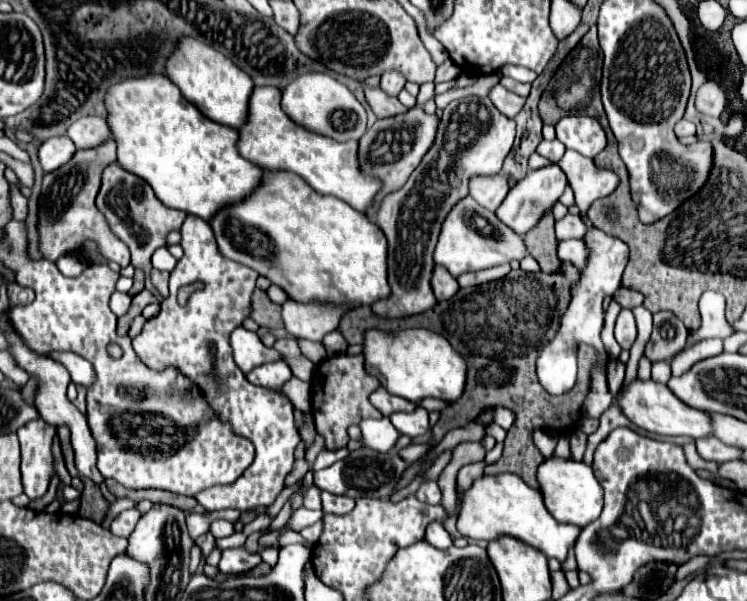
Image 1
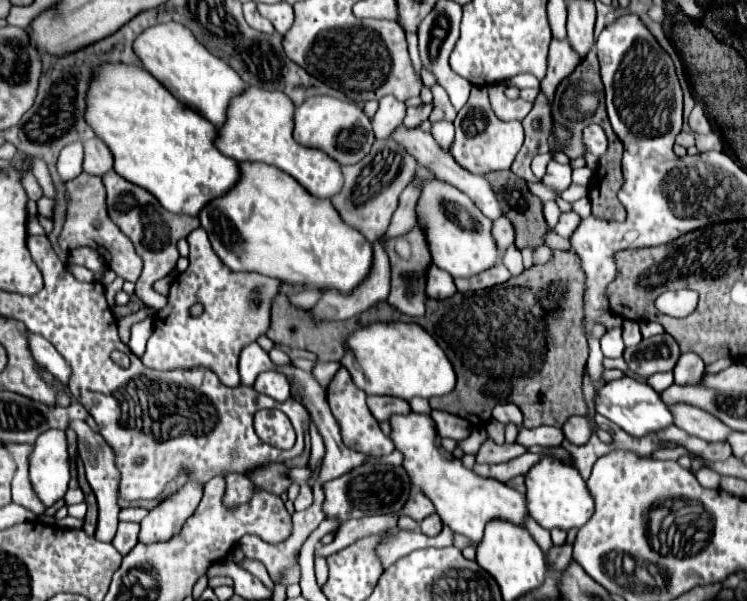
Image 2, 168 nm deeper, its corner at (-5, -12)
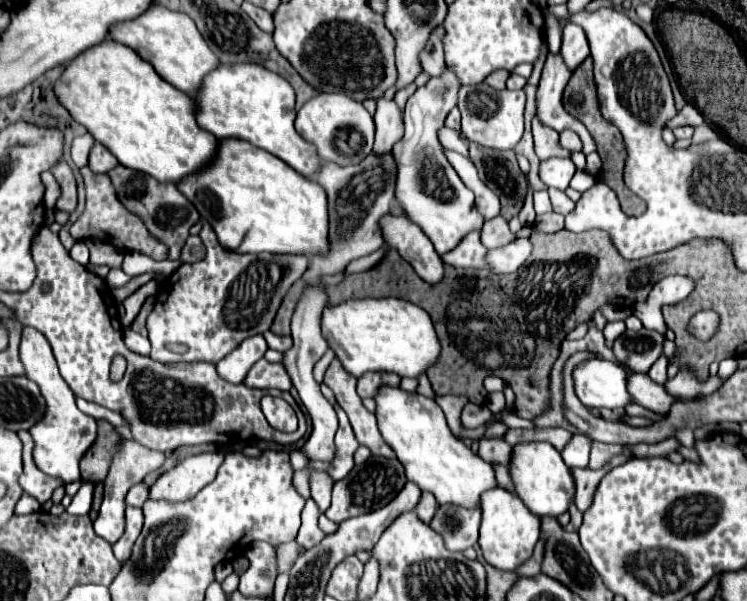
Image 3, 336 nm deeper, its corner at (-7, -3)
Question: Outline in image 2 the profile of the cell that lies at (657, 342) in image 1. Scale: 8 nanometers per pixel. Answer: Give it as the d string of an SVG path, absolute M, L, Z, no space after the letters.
M669 334L645 338L635 350L627 348L623 358L629 364L629 372L641 378L649 378L657 372L669 372L675 368L681 356L677 340Z

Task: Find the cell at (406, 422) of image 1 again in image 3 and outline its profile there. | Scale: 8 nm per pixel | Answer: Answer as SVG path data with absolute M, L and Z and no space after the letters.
M381 385L375 403L375 417L385 443L397 453L407 479L417 483L421 491L433 493L439 503L477 507L479 495L497 485L493 467L453 435L444 412L433 399L419 393L407 393L399 387Z

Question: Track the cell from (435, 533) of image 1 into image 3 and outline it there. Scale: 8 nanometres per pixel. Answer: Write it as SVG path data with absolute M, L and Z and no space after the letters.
M423 491L423 493L421 493L421 501L419 501L417 507L415 507L415 513L419 515L419 519L421 519L423 523L429 523L429 519L433 517L433 511L435 511L435 509L437 509L435 497L433 497L431 493Z

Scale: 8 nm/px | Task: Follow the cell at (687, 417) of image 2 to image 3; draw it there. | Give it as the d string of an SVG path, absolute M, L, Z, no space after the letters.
M629 373L627 377L627 391L633 403L651 409L659 415L667 415L675 397L667 395L663 385L657 385L645 373Z

